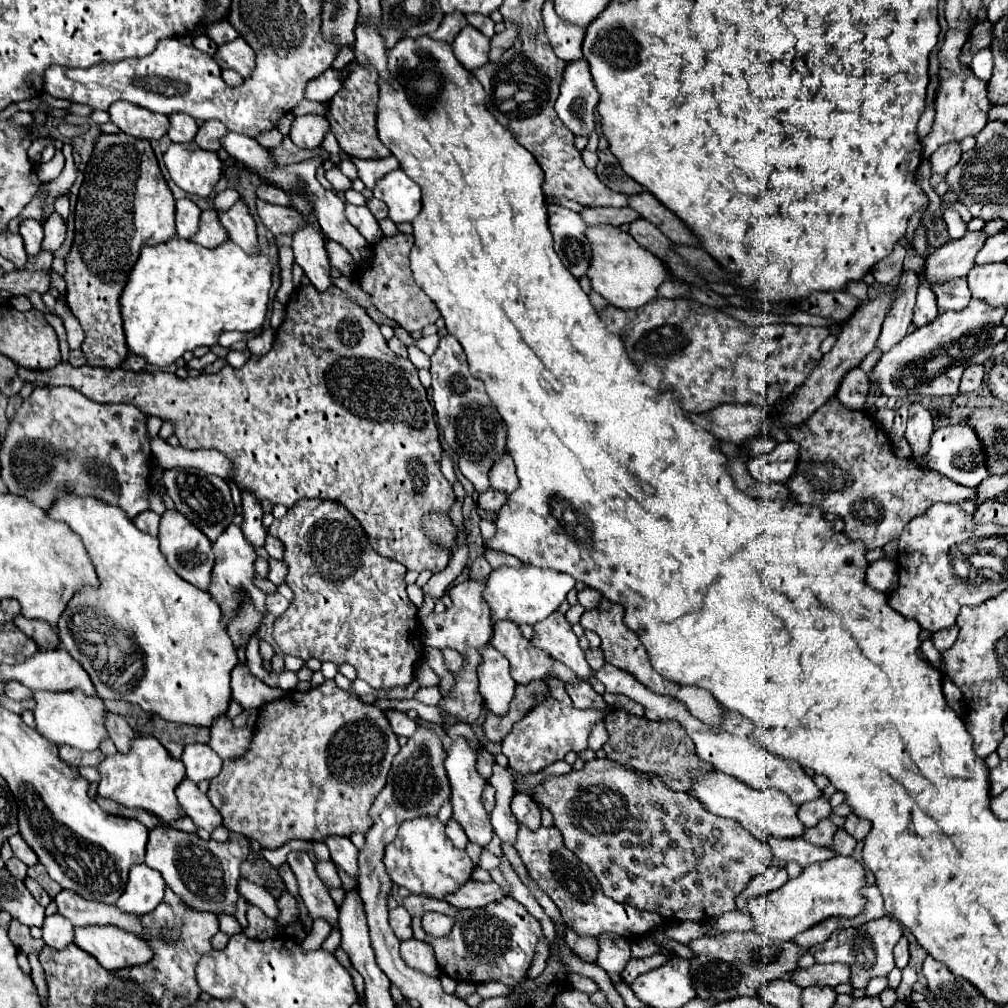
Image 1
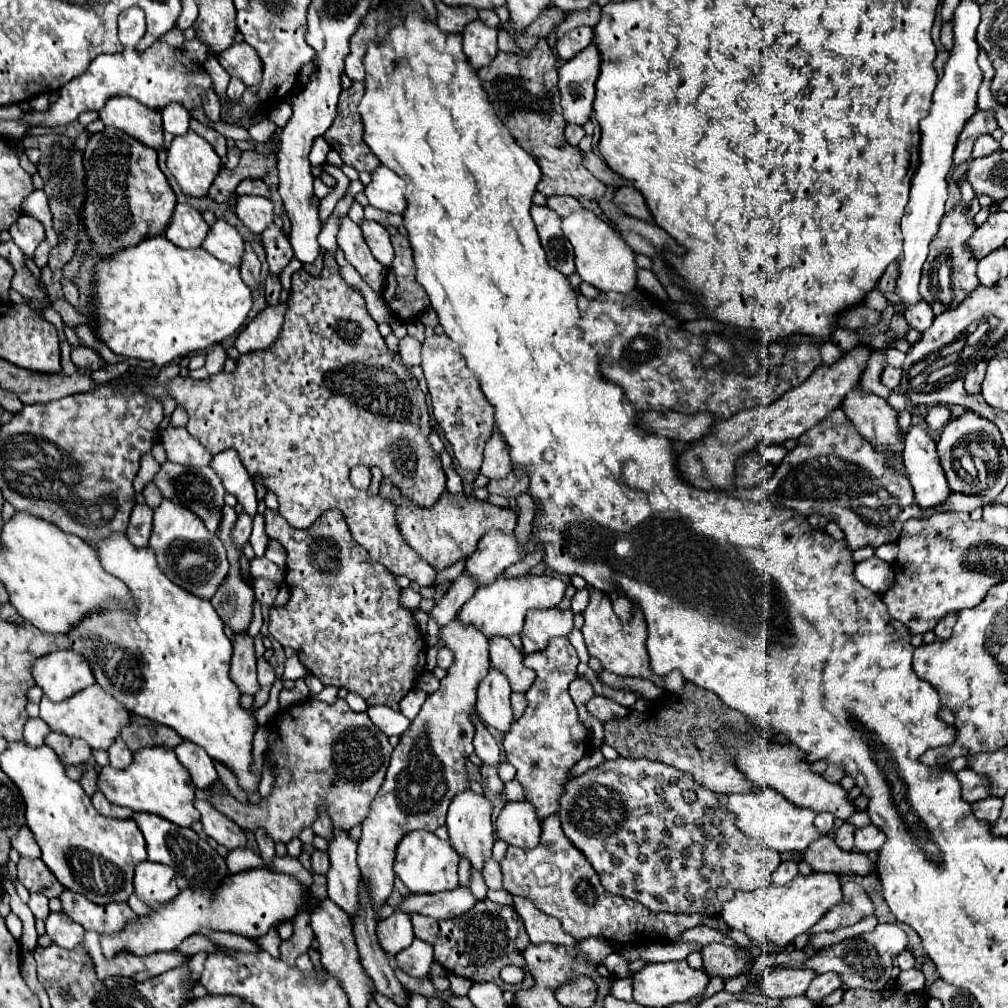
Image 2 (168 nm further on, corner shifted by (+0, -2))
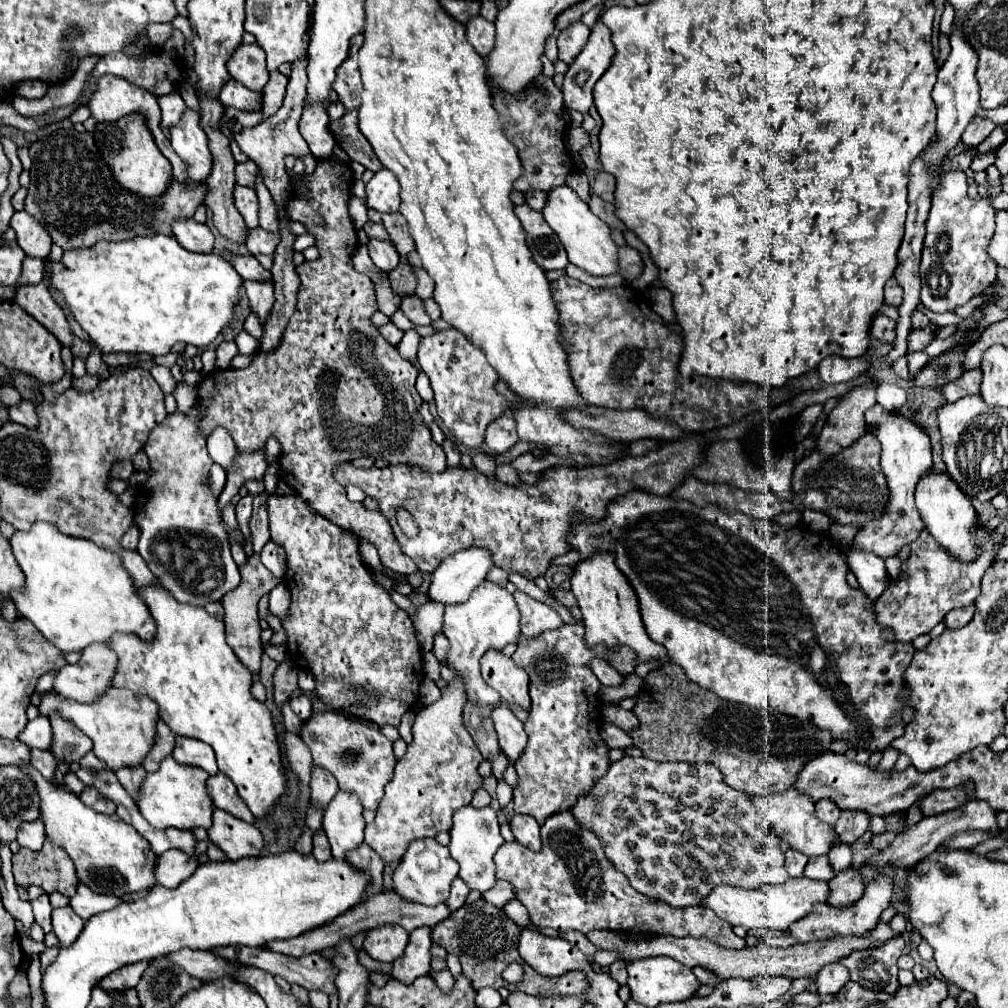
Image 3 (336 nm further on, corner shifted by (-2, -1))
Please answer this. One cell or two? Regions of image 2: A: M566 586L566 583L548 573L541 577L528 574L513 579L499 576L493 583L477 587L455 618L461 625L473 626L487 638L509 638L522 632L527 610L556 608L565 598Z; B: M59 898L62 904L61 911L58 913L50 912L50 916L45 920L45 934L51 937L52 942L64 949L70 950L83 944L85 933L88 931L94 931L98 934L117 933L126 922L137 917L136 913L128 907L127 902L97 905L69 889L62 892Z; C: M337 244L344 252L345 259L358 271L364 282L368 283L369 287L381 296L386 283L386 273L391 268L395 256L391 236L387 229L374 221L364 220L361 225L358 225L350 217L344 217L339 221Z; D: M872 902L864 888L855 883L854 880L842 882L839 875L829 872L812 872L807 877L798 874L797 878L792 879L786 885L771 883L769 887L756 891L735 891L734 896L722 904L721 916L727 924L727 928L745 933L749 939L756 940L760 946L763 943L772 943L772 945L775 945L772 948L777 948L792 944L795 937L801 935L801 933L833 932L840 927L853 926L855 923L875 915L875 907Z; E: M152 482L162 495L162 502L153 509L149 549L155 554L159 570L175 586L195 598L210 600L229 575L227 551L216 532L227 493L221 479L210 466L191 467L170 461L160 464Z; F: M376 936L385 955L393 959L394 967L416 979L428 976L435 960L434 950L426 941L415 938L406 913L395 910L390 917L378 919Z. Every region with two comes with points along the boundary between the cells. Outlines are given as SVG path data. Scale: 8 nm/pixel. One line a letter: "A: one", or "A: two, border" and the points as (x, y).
A: one
B: two, border (61, 911), (65, 912), (87, 931)
C: two, border (359, 225), (359, 229), (371, 254), (388, 268)
D: two, border (841, 881), (841, 901), (832, 906), (809, 931)
E: two, border (163, 498), (177, 502), (186, 509), (189, 509), (215, 534)
F: two, border (415, 938), (400, 950), (393, 959)

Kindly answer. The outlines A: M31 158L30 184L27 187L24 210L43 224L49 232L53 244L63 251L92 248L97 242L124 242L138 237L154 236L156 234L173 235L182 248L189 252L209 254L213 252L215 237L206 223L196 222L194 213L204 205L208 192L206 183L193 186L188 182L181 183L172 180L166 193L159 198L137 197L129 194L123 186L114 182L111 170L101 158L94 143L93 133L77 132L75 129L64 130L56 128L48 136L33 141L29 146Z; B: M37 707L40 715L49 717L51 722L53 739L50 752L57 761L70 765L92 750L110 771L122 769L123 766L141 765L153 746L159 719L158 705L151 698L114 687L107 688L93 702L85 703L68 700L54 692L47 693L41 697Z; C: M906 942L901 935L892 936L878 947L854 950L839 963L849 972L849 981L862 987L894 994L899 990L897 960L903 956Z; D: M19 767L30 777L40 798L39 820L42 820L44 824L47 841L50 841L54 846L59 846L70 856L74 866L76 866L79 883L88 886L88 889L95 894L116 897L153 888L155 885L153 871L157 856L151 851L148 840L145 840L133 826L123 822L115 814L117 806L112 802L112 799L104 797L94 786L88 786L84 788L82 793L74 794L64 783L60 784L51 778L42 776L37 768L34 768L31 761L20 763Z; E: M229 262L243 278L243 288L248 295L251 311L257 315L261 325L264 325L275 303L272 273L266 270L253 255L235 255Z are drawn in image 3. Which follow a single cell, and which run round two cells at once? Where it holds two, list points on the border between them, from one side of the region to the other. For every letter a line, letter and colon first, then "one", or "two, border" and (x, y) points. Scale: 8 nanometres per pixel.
A: two, border (193, 217), (178, 217), (171, 224), (172, 234)
B: two, border (48, 716), (55, 712), (70, 721), (90, 740), (92, 743), (91, 749)
C: one
D: two, border (79, 794), (78, 796), (96, 811), (108, 814), (114, 813)
E: two, border (243, 281), (245, 279), (271, 281)

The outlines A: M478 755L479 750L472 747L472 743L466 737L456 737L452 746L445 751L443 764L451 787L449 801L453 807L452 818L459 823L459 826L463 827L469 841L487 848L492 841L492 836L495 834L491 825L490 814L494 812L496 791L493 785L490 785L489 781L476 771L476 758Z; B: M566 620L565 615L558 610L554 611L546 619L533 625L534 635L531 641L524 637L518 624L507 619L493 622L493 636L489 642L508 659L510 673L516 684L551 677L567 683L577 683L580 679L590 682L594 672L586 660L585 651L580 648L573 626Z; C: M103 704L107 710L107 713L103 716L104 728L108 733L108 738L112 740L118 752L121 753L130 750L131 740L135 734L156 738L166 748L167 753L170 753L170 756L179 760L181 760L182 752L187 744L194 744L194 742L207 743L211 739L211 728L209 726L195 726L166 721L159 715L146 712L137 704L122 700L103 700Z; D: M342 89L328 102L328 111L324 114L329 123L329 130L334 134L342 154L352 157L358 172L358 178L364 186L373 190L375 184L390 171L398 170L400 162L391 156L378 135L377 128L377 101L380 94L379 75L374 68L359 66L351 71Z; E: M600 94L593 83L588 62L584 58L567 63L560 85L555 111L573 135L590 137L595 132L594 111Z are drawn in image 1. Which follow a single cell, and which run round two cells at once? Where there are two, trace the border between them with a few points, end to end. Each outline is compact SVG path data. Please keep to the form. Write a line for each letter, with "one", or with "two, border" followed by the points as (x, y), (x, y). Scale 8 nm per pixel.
A: two, border (488, 784), (482, 791), (481, 802), (483, 808), (489, 814)
B: two, border (530, 641), (565, 664), (580, 678)
C: two, border (107, 711), (110, 710), (121, 714), (134, 734)
D: two, border (390, 156), (366, 159), (356, 157), (354, 159)
E: one

